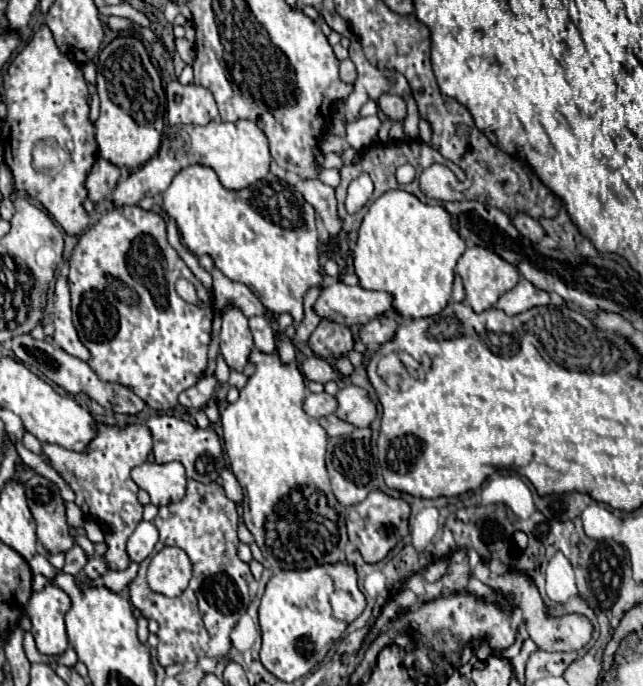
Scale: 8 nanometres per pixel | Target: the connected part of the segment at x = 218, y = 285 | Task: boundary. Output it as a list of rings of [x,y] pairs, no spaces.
[[[216,266],[210,270],[212,278],[214,278],[214,302],[216,302],[216,310],[224,310],[228,306],[236,306],[238,310],[244,312],[246,318],[252,316],[262,316],[264,314],[264,306],[260,304],[260,300],[250,292],[248,286],[240,284],[240,282],[232,282],[230,278],[226,278],[220,270],[216,270]]]

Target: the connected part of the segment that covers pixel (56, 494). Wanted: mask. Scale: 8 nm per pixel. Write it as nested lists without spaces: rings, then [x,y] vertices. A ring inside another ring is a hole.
[[[32,476],[24,488],[30,512],[38,526],[36,534],[46,554],[68,552],[76,542],[68,532],[60,488],[42,476]]]

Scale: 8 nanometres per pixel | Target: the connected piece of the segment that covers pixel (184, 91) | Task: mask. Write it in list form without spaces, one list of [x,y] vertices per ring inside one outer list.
[[[178,80],[166,86],[168,122],[170,124],[198,124],[206,126],[218,120],[218,108],[212,94],[202,86],[182,86]]]

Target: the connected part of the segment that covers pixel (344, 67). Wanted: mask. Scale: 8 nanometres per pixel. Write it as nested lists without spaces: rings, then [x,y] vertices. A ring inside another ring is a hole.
[[[347,58],[340,61],[339,75],[342,81],[353,84],[357,78],[357,71],[354,63]]]

